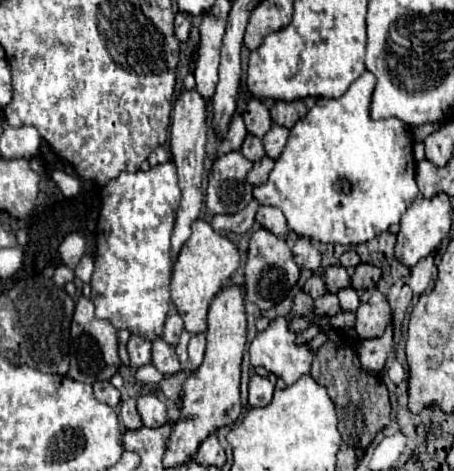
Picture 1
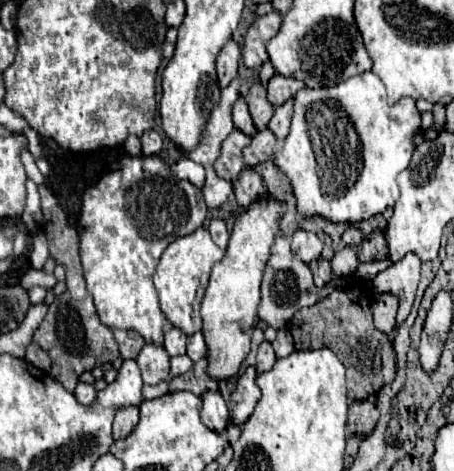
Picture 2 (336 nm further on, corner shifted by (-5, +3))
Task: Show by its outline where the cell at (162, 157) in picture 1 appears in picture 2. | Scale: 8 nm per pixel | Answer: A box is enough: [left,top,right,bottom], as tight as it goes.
[141,131,163,155]

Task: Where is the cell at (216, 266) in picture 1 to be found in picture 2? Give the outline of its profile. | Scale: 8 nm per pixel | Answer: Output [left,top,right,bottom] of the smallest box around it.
[155,227,225,335]

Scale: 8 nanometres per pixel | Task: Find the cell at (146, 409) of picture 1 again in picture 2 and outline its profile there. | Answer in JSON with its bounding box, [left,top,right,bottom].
[113,405,139,439]

